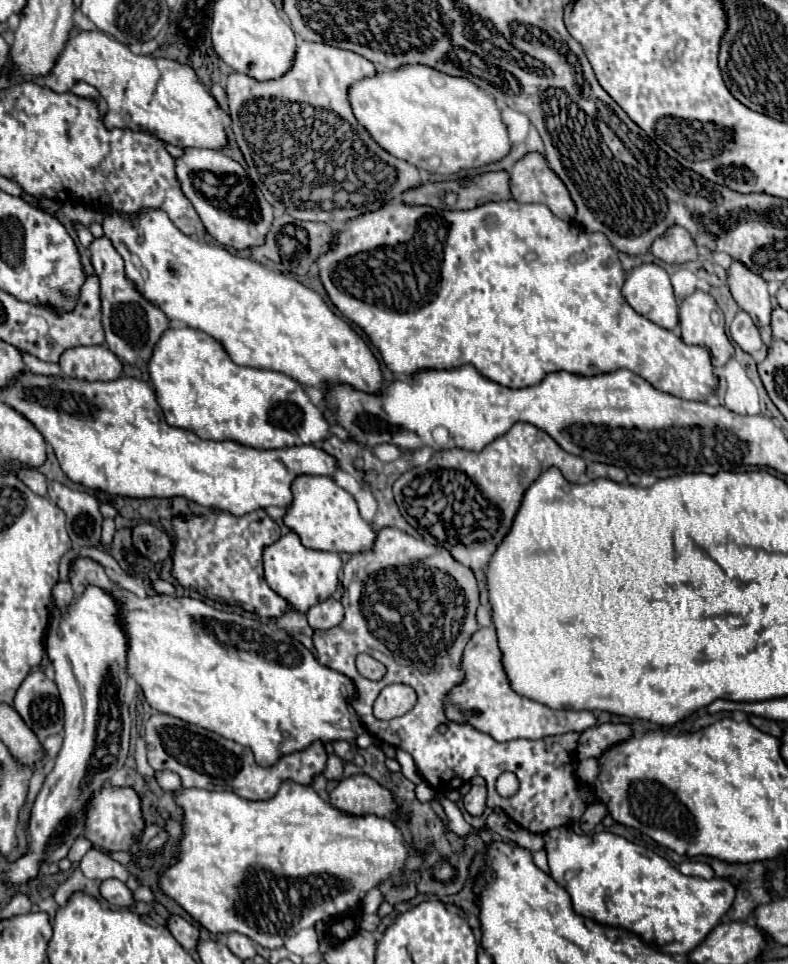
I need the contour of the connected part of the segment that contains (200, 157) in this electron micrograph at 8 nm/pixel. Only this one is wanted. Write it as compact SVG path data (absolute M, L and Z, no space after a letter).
M185 148L185 154L175 162L177 162L177 178L181 182L183 194L191 200L205 230L221 246L233 250L247 250L265 244L265 236L273 224L273 206L265 200L265 196L261 196L261 190L247 178L247 172L241 168L241 164L225 156L221 150L207 150L207 148Z

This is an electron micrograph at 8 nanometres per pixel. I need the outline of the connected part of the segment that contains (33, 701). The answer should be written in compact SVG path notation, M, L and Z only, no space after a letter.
M41 670L31 672L23 680L13 706L39 740L63 732L63 708L57 686Z

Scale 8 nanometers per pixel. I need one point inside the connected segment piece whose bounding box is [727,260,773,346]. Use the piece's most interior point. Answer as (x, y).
(749, 290)

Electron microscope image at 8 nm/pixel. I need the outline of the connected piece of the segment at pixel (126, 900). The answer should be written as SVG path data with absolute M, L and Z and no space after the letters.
M111 878L111 880L105 880L101 884L101 896L113 904L113 906L123 906L123 908L129 908L135 904L135 898L133 898L133 892L119 880Z

